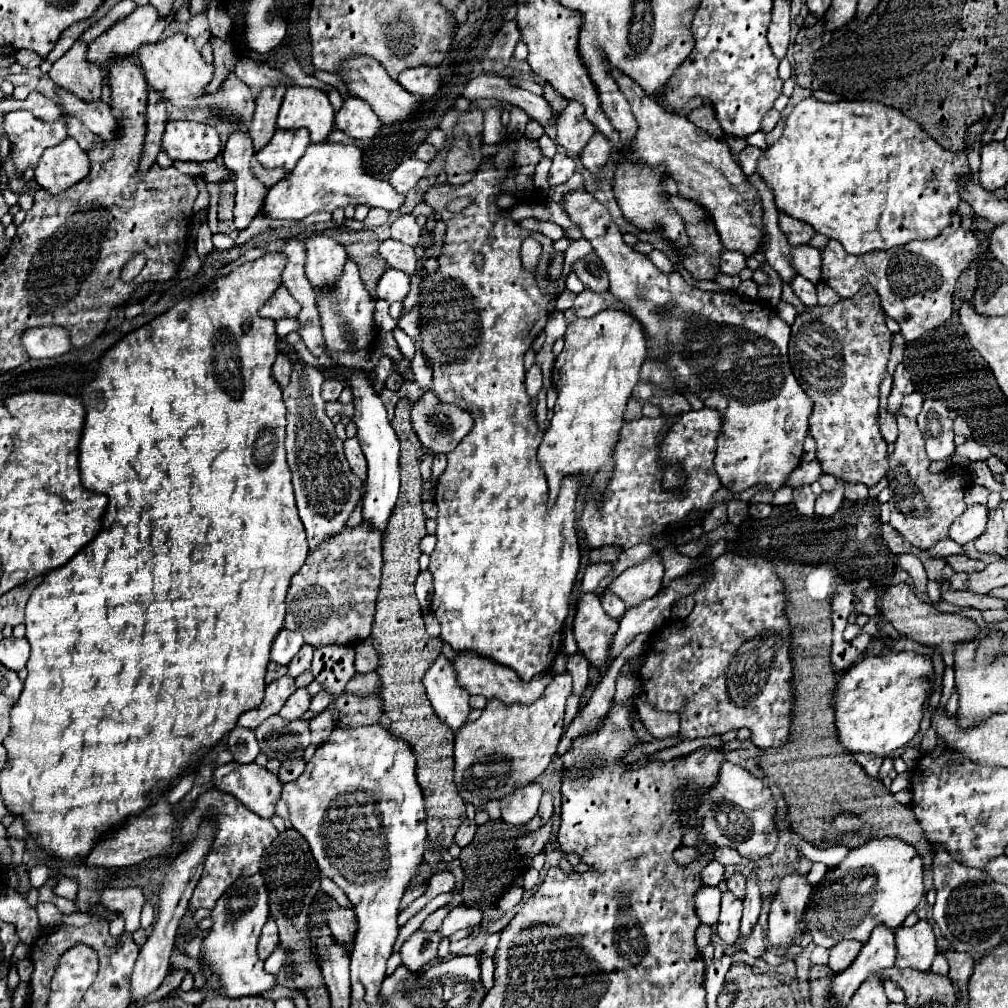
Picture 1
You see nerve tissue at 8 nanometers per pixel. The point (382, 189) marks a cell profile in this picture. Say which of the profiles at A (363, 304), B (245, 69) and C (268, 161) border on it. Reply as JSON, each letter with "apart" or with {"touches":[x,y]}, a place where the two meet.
{"A":"apart","B":"apart","C":{"touches":[300,157]}}

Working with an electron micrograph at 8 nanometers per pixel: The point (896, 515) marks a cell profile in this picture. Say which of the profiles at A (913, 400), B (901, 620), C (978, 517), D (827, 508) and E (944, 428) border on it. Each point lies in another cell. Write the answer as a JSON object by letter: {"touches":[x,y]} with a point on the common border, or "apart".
{"A":{"touches":[906,415]},"B":"apart","C":{"touches":[955,520]},"D":"apart","E":{"touches":[923,439]}}

